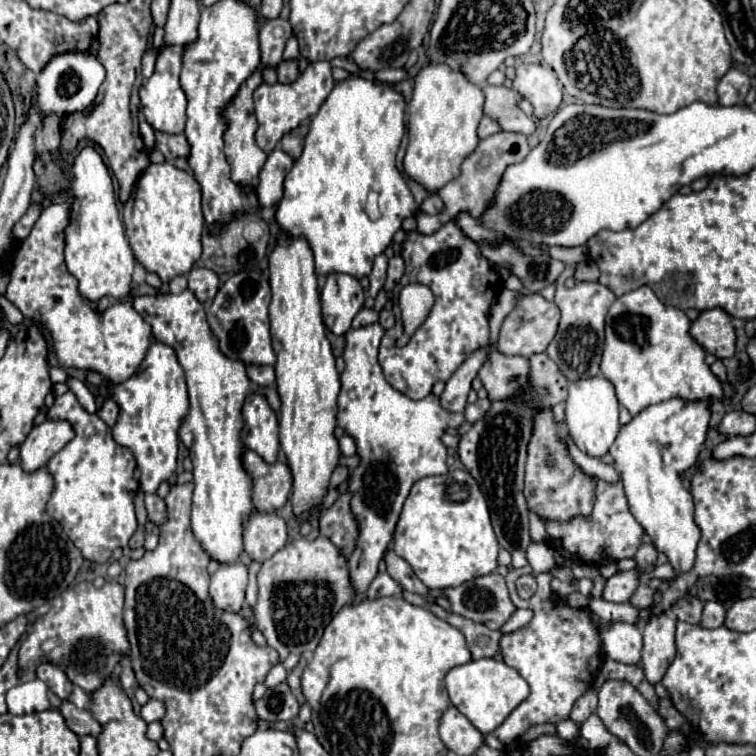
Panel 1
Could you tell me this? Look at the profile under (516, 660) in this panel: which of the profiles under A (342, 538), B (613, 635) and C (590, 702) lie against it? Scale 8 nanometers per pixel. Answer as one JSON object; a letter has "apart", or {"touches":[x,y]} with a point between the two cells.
{"A":"apart","B":{"touches":[596,632]},"C":{"touches":[577,698]}}

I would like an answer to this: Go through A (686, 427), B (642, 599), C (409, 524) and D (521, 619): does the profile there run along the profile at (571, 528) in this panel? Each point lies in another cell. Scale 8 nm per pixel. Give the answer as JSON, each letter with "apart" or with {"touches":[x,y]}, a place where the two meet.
{"A":{"touches":[630,510]},"B":"apart","C":"apart","D":"apart"}

